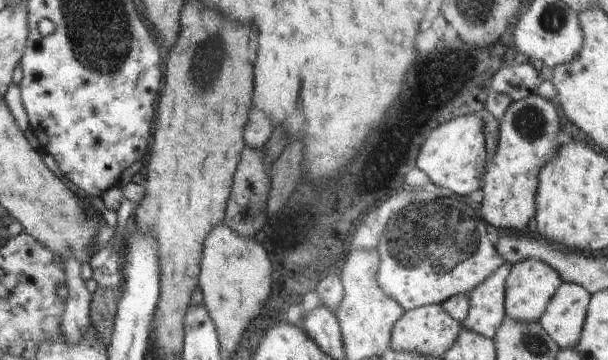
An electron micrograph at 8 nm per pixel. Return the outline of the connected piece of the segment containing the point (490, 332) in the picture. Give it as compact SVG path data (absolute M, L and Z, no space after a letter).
M505 262L469 294L470 307L467 318L462 324L464 329L494 339L506 317L505 280L511 265Z

